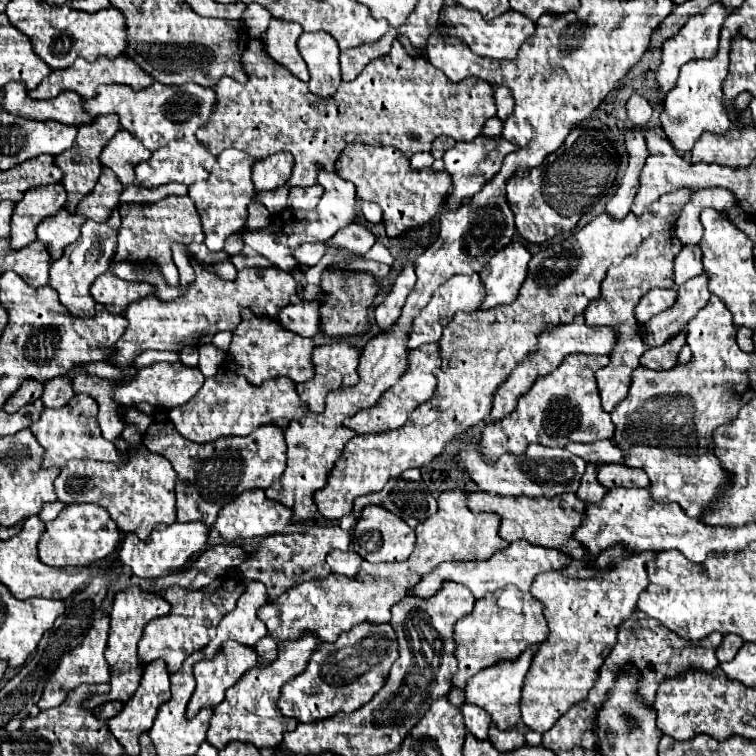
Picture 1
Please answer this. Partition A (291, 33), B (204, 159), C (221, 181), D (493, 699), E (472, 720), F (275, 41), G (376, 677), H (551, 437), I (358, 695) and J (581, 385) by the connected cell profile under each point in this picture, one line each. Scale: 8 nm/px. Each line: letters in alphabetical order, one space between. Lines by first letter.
A F
B
C
D
E
G I
H J

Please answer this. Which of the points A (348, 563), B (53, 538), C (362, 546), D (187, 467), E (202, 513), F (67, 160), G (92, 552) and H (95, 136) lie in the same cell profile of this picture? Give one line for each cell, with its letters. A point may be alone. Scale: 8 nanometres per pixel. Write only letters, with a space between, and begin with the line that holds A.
A
B G
C
D E
F H

